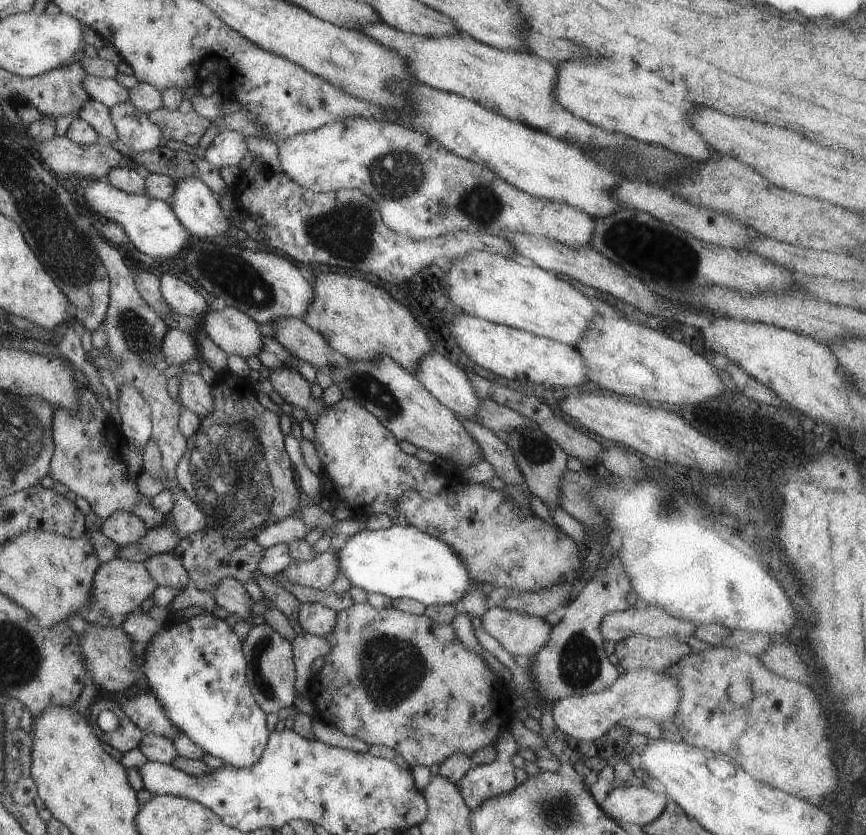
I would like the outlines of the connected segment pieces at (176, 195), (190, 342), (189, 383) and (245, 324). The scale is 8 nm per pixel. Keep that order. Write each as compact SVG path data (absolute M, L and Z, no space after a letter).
M195 177L176 182L169 206L191 236L215 238L231 230L226 212L219 207L212 190Z
M167 328L160 342L160 355L168 366L181 366L185 361L199 355L194 342L193 332L186 333L172 328Z
M179 371L175 375L178 382L178 401L181 406L192 410L197 416L207 414L212 407L212 396L209 386L201 375Z
M233 307L210 311L204 316L203 332L226 355L239 355L246 359L256 356L260 349L261 334L257 323Z

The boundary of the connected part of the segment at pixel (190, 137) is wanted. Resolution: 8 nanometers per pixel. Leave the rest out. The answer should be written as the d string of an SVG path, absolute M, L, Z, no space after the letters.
M159 107L147 115L152 123L161 127L163 138L166 140L173 138L183 144L191 145L194 149L199 138L211 126L210 120L198 116L193 110L180 113L177 110L168 111Z

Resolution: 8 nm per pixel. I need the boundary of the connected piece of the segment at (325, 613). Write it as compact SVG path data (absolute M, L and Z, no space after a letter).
M300 603L298 622L303 632L323 637L336 621L336 611L319 603Z

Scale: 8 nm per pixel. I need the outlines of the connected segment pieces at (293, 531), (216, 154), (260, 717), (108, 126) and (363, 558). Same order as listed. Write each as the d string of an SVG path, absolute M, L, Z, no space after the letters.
M287 516L277 522L264 526L255 536L254 541L262 549L292 540L303 539L308 532L301 518Z
M225 130L219 131L203 152L204 159L219 168L237 166L246 150L241 134Z
M201 611L185 622L166 624L155 632L144 647L142 662L146 686L170 722L202 751L232 767L248 767L257 762L270 733L265 727L266 714L257 706L246 683L246 662L241 645L224 620Z
M96 100L85 101L78 112L83 119L99 136L99 141L112 146L116 141L116 130L110 119L109 109Z
M404 523L374 531L364 528L349 536L334 552L334 558L338 562L338 572L347 578L351 587L379 592L391 600L409 598L425 607L460 604L462 592L468 589L467 586L478 586L483 594L491 590L489 585L475 583L468 577L466 566L452 547Z

